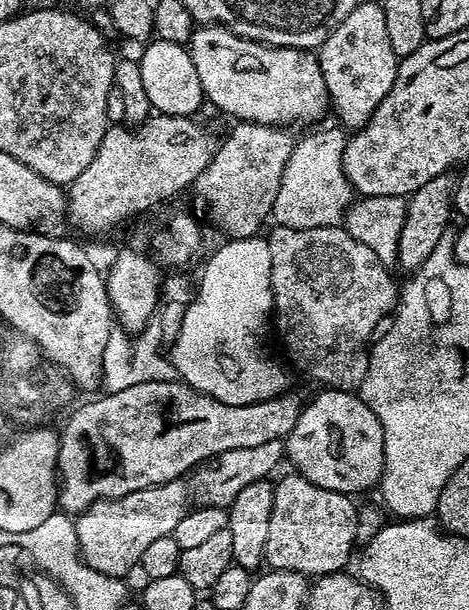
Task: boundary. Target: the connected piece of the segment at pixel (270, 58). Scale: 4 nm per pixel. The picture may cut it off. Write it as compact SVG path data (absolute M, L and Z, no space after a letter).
M201 26L194 31L191 41L191 51L193 61L195 62L195 70L199 70L199 82L205 91L206 101L211 105L214 104L221 112L226 112L229 116L237 116L238 121L248 122L251 124L272 124L274 126L293 126L289 124L309 124L312 120L317 120L326 111L330 111L329 91L323 82L323 70L321 63L317 60L317 52L306 50L304 48L277 48L274 44L260 44L254 40L245 40L241 36L237 36L233 32L228 32L226 28L220 26Z

